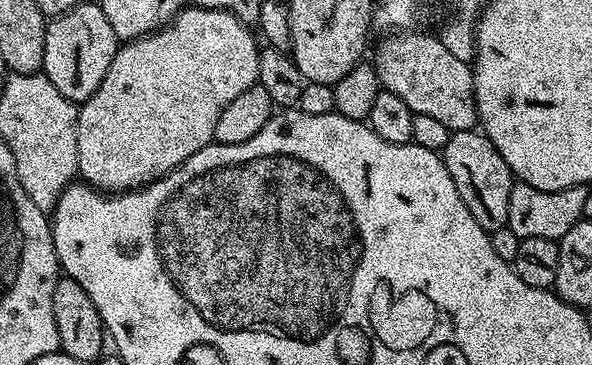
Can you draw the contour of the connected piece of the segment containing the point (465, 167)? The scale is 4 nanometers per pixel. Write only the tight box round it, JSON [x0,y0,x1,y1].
[443,131,515,234]

